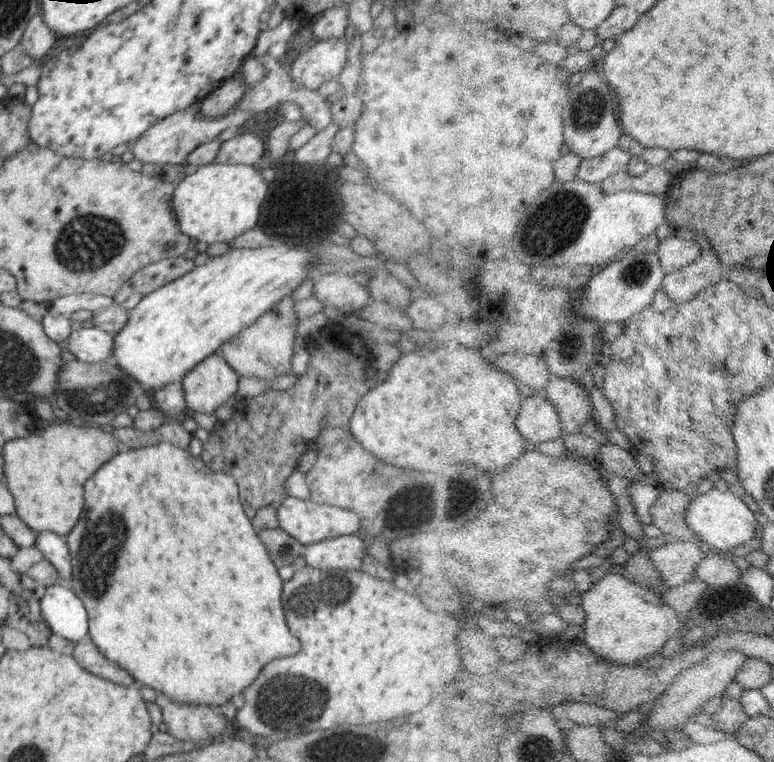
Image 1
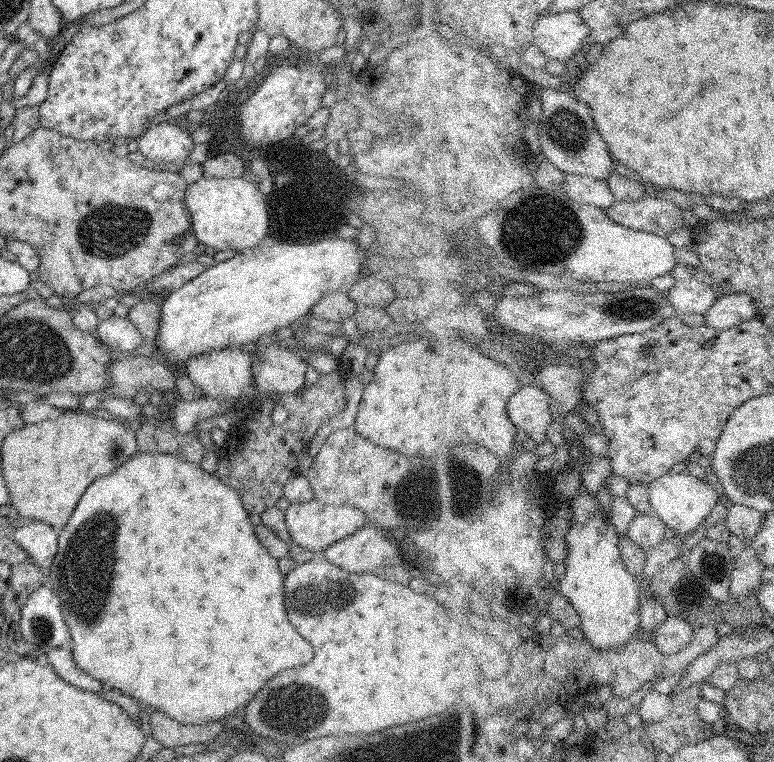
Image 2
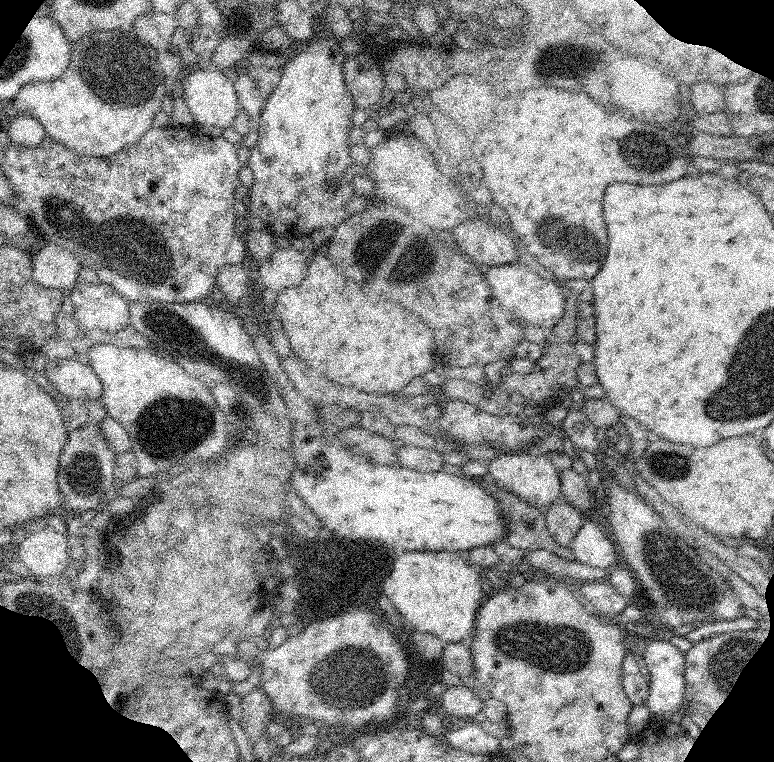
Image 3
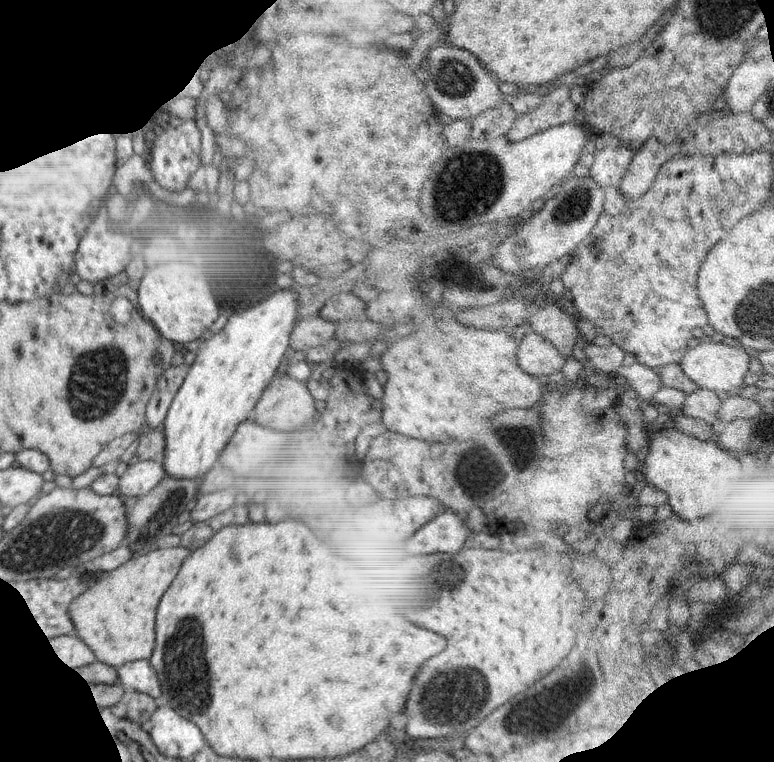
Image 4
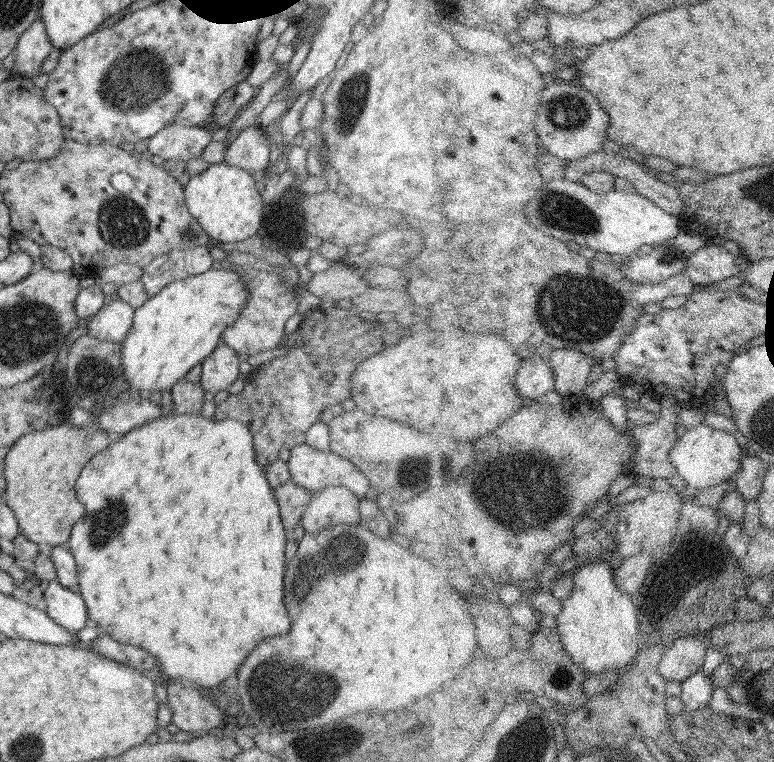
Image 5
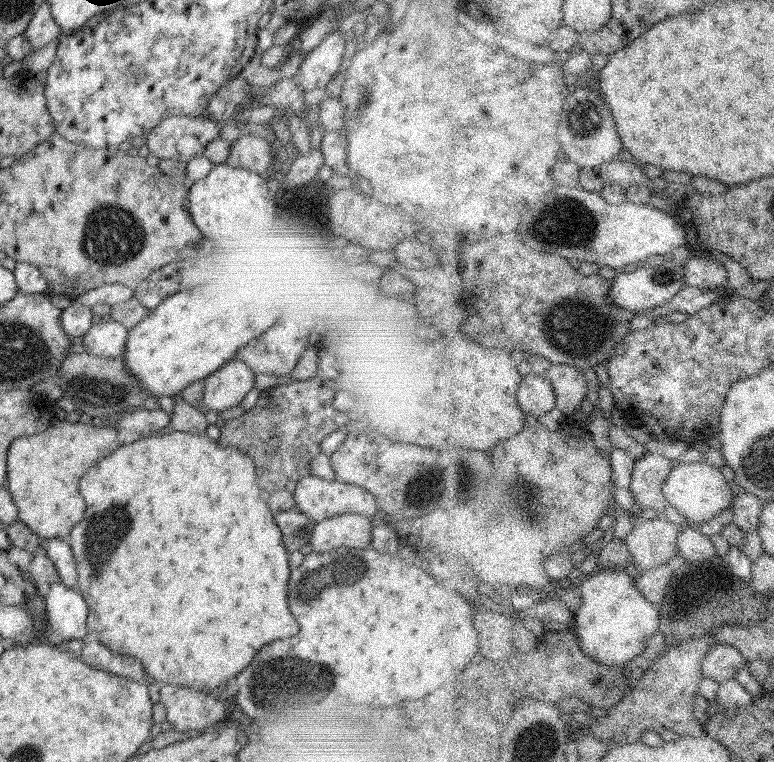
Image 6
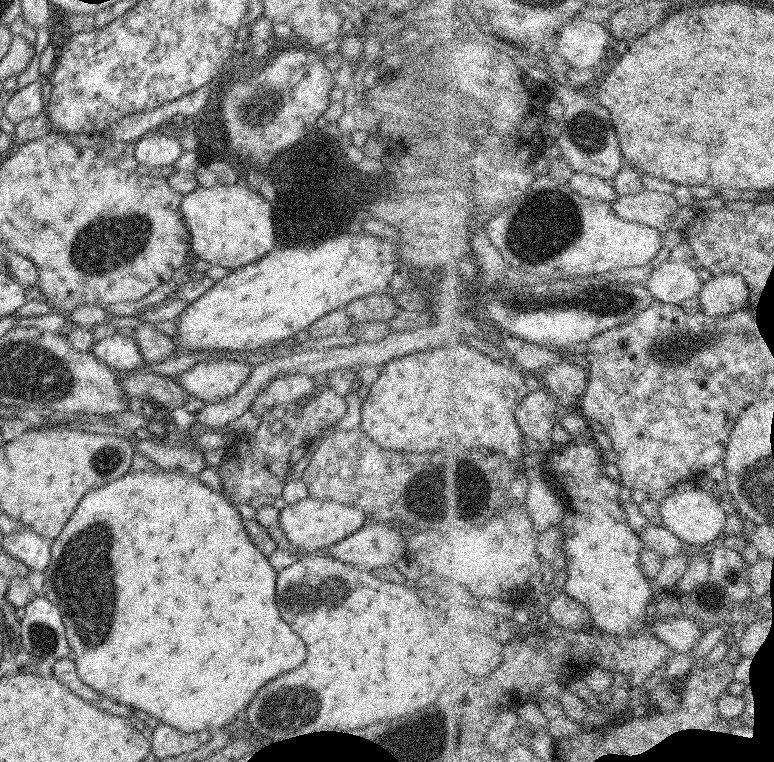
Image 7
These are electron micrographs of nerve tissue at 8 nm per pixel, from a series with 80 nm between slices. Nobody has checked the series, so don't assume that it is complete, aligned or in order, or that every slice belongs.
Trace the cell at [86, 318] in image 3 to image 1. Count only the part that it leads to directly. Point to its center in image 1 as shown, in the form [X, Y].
[676, 255]

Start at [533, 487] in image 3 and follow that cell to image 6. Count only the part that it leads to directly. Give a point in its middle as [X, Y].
[225, 390]

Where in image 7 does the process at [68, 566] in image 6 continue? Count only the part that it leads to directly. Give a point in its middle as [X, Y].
[28, 547]

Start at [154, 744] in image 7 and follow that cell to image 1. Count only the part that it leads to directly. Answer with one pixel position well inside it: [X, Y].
[198, 724]

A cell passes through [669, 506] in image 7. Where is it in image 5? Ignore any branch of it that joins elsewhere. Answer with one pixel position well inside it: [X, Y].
[709, 457]

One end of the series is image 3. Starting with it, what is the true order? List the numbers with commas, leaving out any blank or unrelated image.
3, 7, 2, 4, 1, 6, 5

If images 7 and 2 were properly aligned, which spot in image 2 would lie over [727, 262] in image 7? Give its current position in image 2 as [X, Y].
[740, 280]

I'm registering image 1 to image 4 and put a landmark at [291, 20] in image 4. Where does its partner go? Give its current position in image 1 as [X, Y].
[474, 6]

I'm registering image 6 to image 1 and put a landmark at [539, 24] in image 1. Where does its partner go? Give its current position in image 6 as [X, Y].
[532, 32]

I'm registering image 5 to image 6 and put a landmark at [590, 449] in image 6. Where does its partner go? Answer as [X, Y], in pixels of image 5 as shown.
[588, 430]

